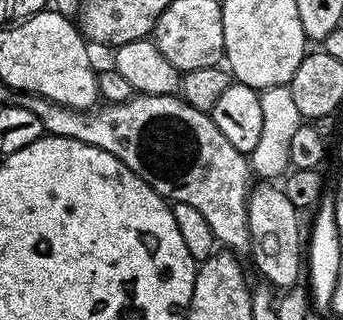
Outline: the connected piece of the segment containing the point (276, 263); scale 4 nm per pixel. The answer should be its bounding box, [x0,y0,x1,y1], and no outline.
[247,184,303,292]

